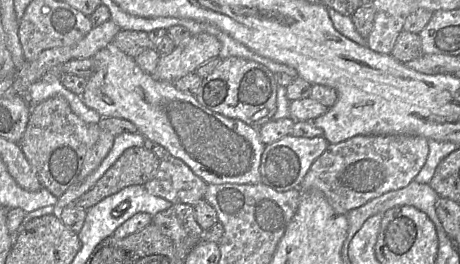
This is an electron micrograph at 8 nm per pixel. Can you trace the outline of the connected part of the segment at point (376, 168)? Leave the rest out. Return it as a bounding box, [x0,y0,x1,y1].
[301,135,429,214]

